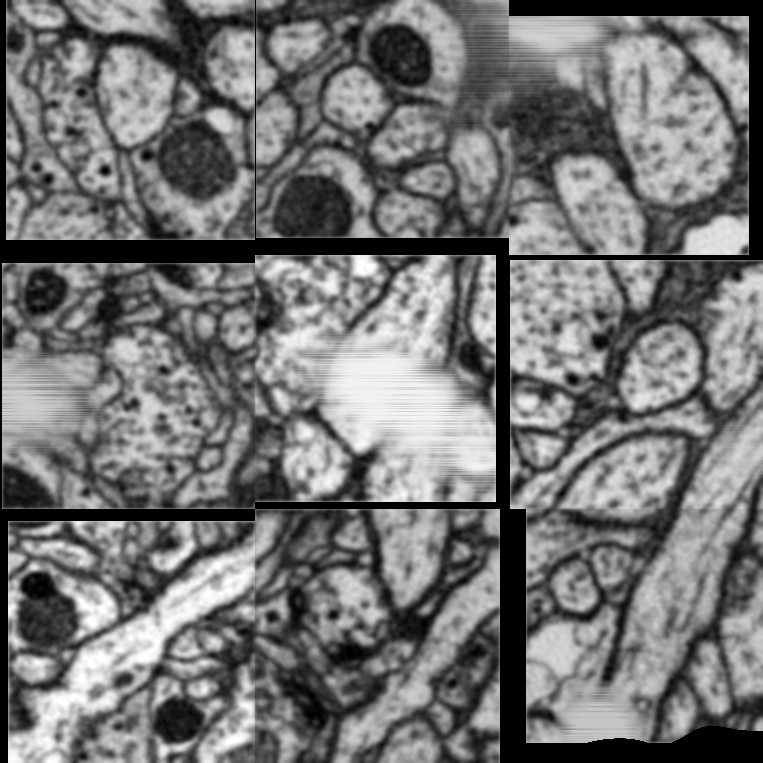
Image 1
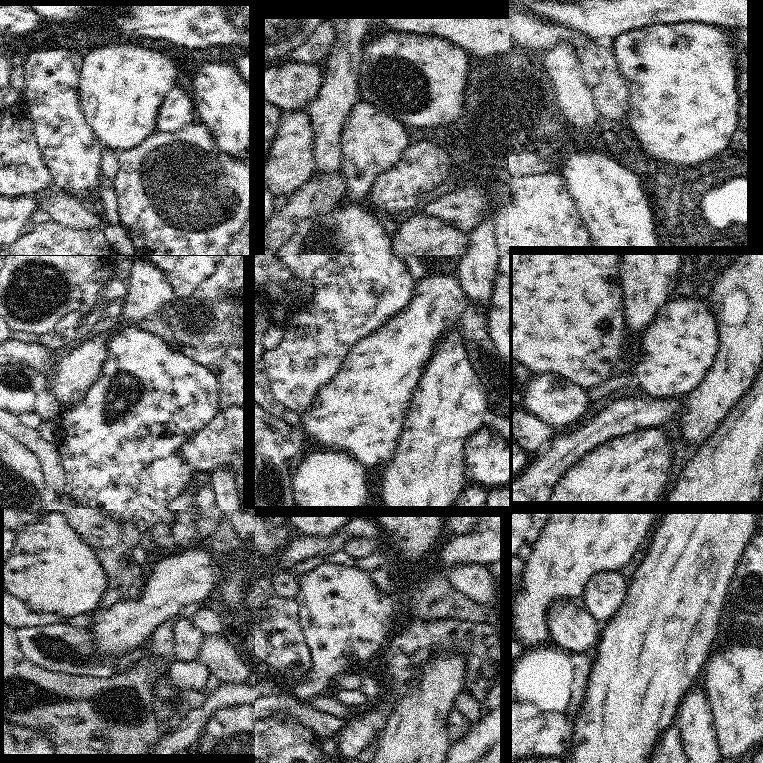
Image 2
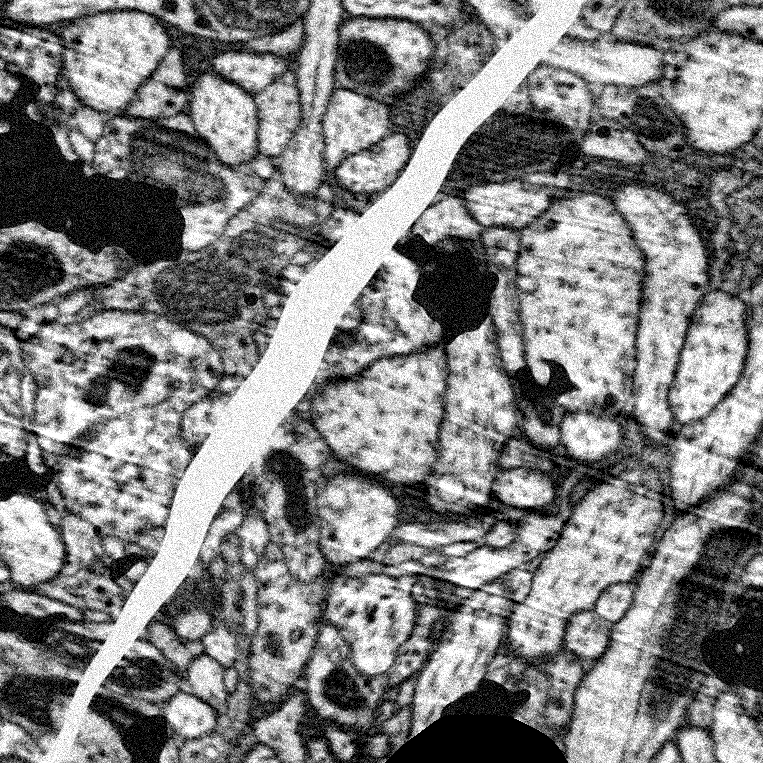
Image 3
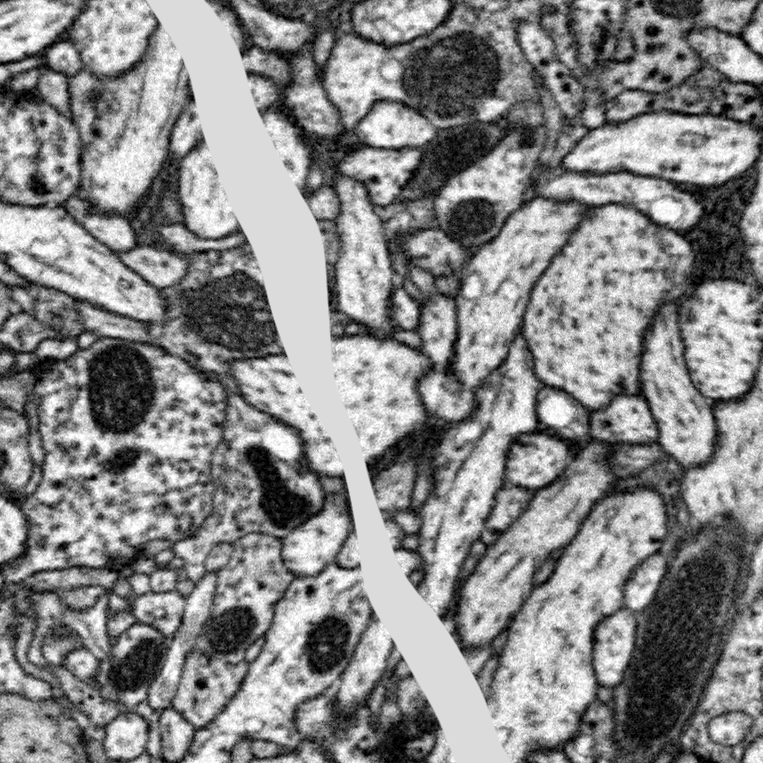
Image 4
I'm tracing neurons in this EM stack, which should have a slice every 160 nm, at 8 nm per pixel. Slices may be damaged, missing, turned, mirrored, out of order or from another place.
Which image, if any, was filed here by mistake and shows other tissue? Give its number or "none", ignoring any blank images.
none

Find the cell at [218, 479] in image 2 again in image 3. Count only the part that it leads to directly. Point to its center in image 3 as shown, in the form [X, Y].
[255, 533]

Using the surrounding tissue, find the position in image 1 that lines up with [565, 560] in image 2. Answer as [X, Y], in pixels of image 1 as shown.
[579, 535]

